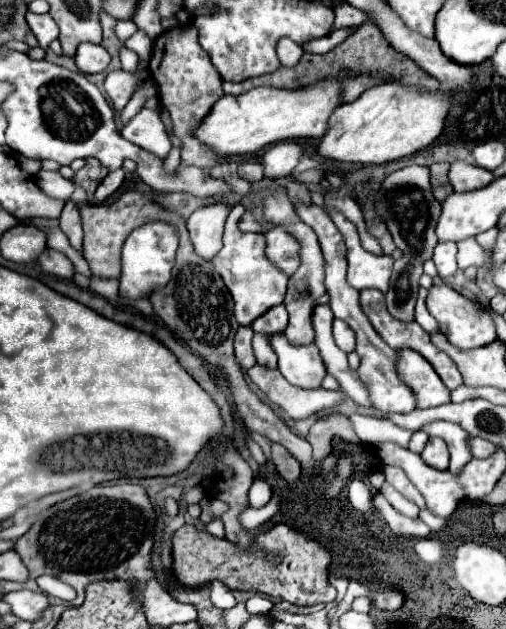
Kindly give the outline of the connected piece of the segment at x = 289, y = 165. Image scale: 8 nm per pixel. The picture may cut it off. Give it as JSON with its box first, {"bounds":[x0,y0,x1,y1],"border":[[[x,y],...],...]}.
{"bounds":[265,141,301,179],"border":[[[283,141],[273,145],[265,155],[265,179],[283,179],[295,169],[301,157],[301,147],[295,141]]]}

